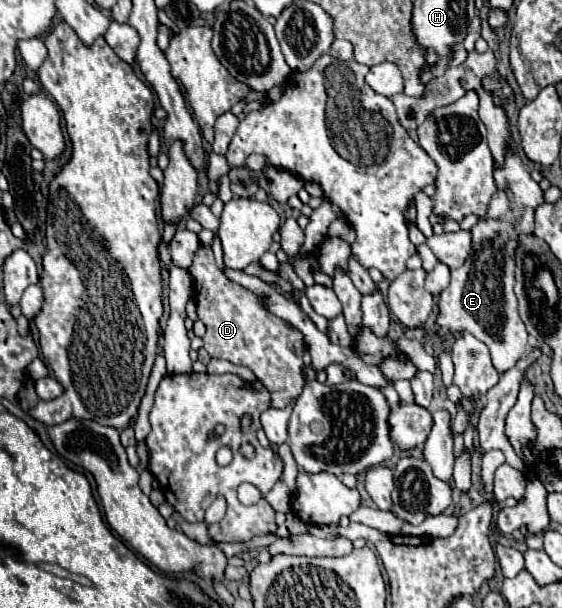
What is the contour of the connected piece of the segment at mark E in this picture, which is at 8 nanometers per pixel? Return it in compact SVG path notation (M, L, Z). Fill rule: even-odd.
M511 140L507 142L503 164L495 162L493 174L497 192L493 194L485 216L481 216L471 228L471 258L467 258L461 268L451 272L451 284L439 296L435 324L439 326L437 334L441 338L469 332L477 340L485 342L495 370L503 374L515 366L529 344L529 334L519 316L517 296L513 292L515 252L511 252L511 230L515 234L533 234L533 212L543 202L543 190L523 168Z

